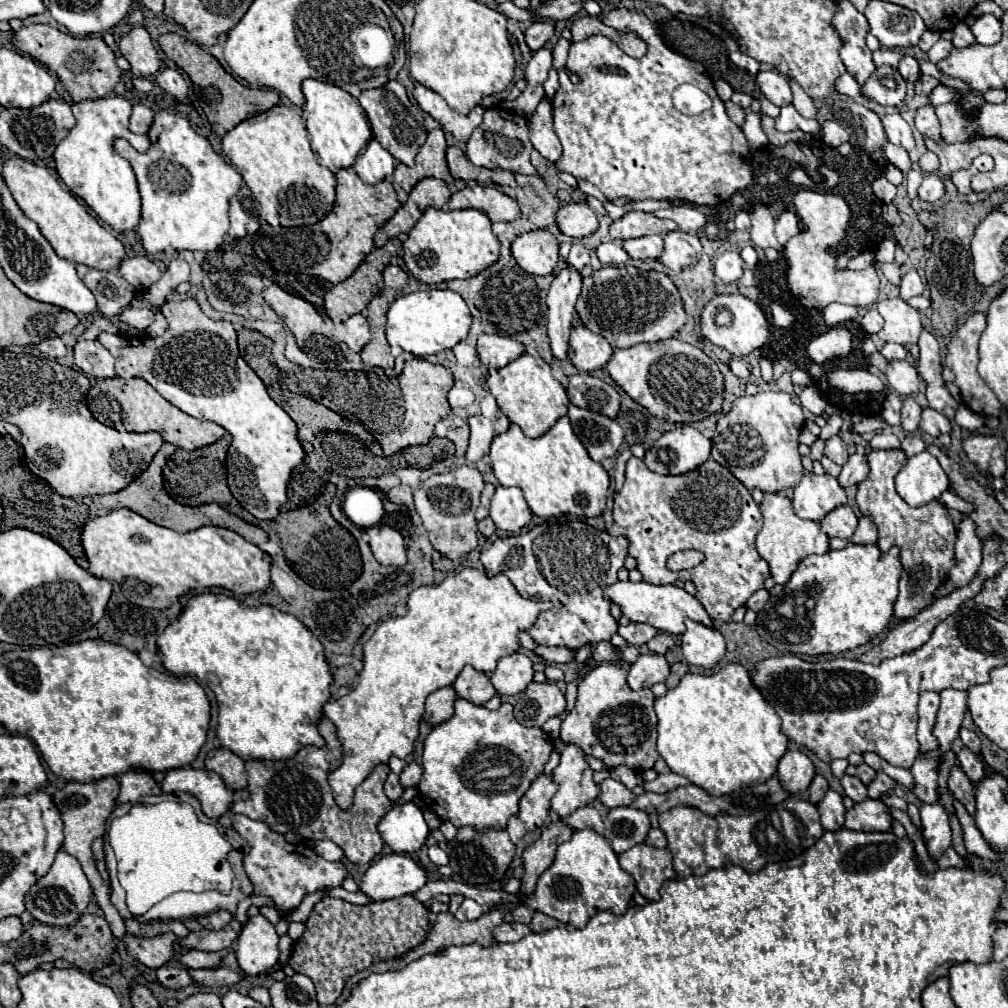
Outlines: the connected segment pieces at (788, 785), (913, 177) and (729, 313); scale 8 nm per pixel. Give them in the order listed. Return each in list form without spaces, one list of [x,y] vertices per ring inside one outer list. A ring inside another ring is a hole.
[[[789,750],[777,766],[777,778],[785,792],[797,796],[799,792],[807,790],[815,776],[815,766],[809,756],[801,750]]]
[[[913,167],[907,175],[907,195],[912,201],[916,195],[918,188],[923,180],[923,175],[919,168]]]
[[[717,294],[713,300],[705,304],[699,324],[703,338],[729,350],[737,358],[751,354],[753,350],[765,346],[769,340],[769,322],[763,310],[753,300],[741,294]]]

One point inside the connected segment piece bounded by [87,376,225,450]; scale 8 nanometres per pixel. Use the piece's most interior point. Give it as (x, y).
(141, 409)

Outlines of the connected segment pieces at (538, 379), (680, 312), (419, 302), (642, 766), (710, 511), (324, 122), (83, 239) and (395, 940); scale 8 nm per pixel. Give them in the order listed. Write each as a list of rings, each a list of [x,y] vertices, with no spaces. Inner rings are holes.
[[[529,354],[519,356],[515,362],[507,364],[505,368],[491,368],[487,376],[487,386],[501,412],[517,424],[525,436],[539,438],[545,434],[561,416],[567,414],[569,398],[565,388],[553,378],[549,364],[543,358],[533,358]]]
[[[605,266],[583,278],[583,290],[577,300],[581,322],[595,334],[607,338],[613,348],[629,348],[641,342],[659,342],[679,334],[687,322],[679,290],[663,272],[649,270],[641,278],[641,290],[631,276],[623,276],[617,266]]]
[[[427,290],[399,296],[387,312],[387,340],[391,346],[401,346],[417,358],[439,354],[461,342],[471,326],[471,314],[465,300],[451,290]]]
[[[601,662],[597,668],[585,674],[585,678],[577,686],[577,704],[569,712],[569,716],[561,722],[561,740],[569,744],[577,744],[585,754],[591,754],[599,758],[609,770],[617,766],[627,766],[631,770],[649,770],[653,768],[655,760],[659,758],[655,750],[655,738],[657,738],[657,716],[653,710],[653,694],[651,690],[631,690],[627,684],[627,672],[621,664],[613,662]]]
[[[631,458],[625,470],[625,484],[615,496],[613,518],[617,526],[623,528],[625,538],[629,540],[629,556],[637,560],[637,570],[643,574],[643,582],[663,586],[673,584],[675,580],[693,580],[697,586],[697,598],[703,602],[705,610],[713,620],[727,622],[731,614],[747,602],[747,598],[763,588],[765,578],[769,576],[767,562],[755,550],[755,536],[763,526],[763,516],[759,506],[751,498],[751,492],[721,464],[707,460],[697,470],[681,476],[661,476],[647,470],[641,458]],[[679,550],[699,550],[705,554],[705,560],[681,572],[671,572],[665,568],[665,562],[671,554]]]
[[[311,78],[303,82],[303,94],[307,98],[303,106],[307,114],[307,132],[311,140],[311,150],[317,154],[317,162],[329,170],[353,166],[357,156],[371,140],[371,126],[359,100],[333,84]]]
[[[11,158],[3,166],[3,178],[25,216],[37,222],[41,234],[45,234],[61,258],[69,258],[73,264],[85,264],[95,270],[117,270],[121,266],[125,258],[123,242],[105,230],[67,188],[61,188],[61,184],[47,172],[45,166],[23,158]]]
[[[411,894],[365,906],[325,896],[313,906],[313,912],[305,922],[303,936],[293,942],[289,966],[313,980],[319,1004],[335,1004],[349,976],[369,968],[375,960],[405,954],[421,944],[427,932],[429,908]]]

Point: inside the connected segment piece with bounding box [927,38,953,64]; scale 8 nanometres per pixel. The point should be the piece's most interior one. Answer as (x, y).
(942, 48)

